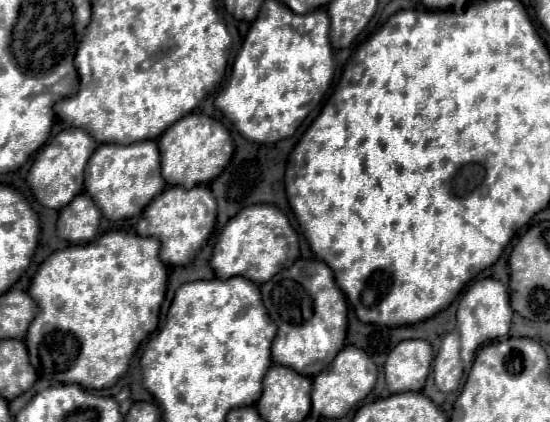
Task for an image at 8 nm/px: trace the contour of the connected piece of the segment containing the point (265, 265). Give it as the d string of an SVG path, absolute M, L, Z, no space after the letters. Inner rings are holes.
M251 205L241 209L223 227L209 261L219 279L241 275L255 283L267 283L279 269L289 267L299 257L299 237L289 219L275 205Z

